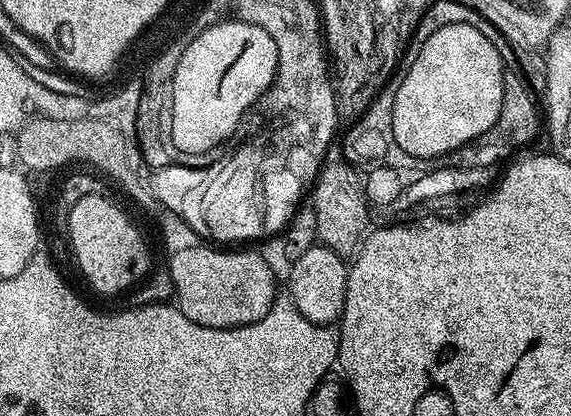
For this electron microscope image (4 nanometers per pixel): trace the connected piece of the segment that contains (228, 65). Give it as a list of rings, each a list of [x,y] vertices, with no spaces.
[[[225,18],[212,26],[208,26],[198,37],[192,39],[191,44],[184,50],[184,54],[181,55],[179,64],[176,66],[174,81],[172,82],[172,142],[176,142],[176,147],[184,150],[184,154],[205,156],[213,153],[213,148],[217,149],[222,145],[227,136],[237,126],[238,119],[268,90],[277,74],[278,63],[276,44],[267,30],[260,26],[250,25],[248,22],[235,18]]]

